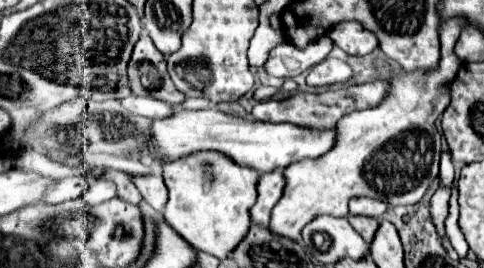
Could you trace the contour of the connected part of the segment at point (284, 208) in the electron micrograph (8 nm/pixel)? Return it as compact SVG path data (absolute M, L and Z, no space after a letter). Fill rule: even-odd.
M464 16L440 20L440 66L436 70L400 72L390 84L386 98L370 110L344 116L338 124L338 146L316 160L294 162L286 168L286 190L274 208L270 230L286 238L300 240L300 230L318 214L348 216L348 202L354 196L378 198L390 206L416 204L438 176L442 136L436 130L438 116L450 104L448 84L458 74L462 62L454 54L454 44L468 26Z

